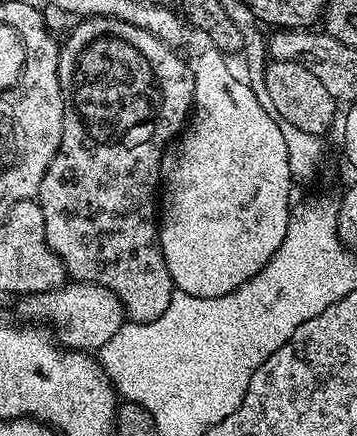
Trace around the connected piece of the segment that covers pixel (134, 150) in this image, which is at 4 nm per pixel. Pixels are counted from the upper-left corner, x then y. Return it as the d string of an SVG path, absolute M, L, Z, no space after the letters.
M90 16L76 21L77 24L63 40L59 48L59 82L65 109L63 110L63 134L59 142L59 150L43 174L41 188L35 197L43 210L43 226L45 241L52 252L63 262L66 273L74 281L97 283L105 286L121 299L126 317L134 324L146 324L163 314L171 302L173 279L167 270L167 262L161 249L161 233L159 231L159 181L161 179L161 158L171 141L186 127L191 116L193 95L195 94L195 78L193 69L173 53L170 45L164 40L155 38L146 28L135 26L131 22L117 20L114 16Z

